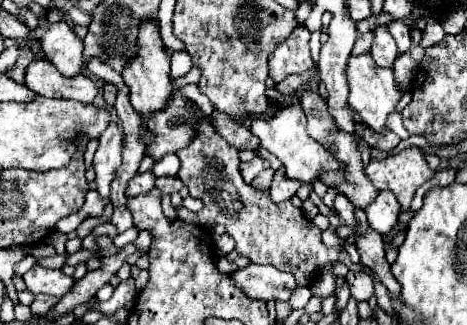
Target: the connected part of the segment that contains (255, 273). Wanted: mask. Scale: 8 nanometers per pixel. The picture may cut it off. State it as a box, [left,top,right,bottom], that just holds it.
[232,265,296,301]

